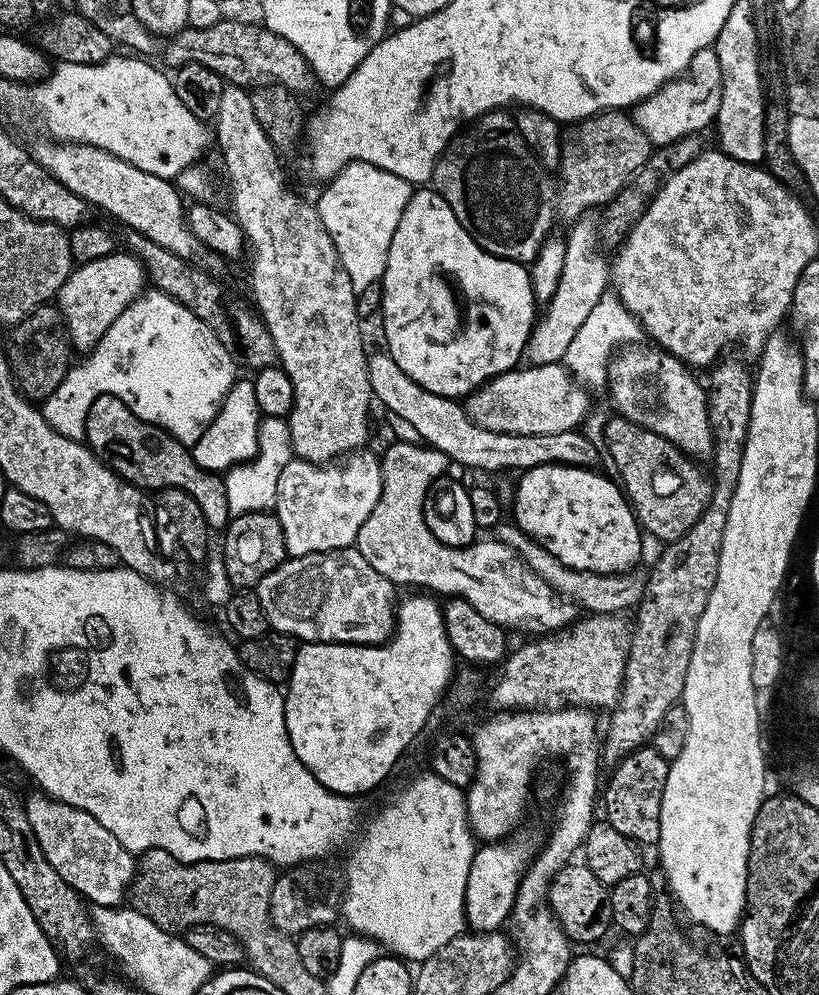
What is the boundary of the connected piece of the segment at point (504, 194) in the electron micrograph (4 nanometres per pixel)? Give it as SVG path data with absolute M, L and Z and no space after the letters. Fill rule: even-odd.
M497 110L494 112L487 112L484 116L479 116L478 119L471 121L455 136L448 144L447 150L442 153L439 160L434 166L434 174L430 181L431 187L444 199L450 206L450 210L454 210L454 218L458 218L458 222L462 222L462 226L470 234L470 238L474 238L474 242L478 242L478 246L482 246L482 250L486 250L495 256L501 256L507 260L513 260L519 264L528 266L531 265L532 259L538 254L538 250L542 246L545 238L553 235L556 224L556 219L568 220L567 222L575 222L588 212L591 208L598 206L598 208L606 206L616 197L618 190L622 190L622 186L626 186L626 182L630 182L630 178L634 178L634 174L638 174L638 170L642 170L642 166L652 157L654 146L646 138L646 134L642 134L640 127L635 124L631 115L624 110L613 110L610 112L599 112L596 116L588 116L584 120L573 123L572 128L563 133L562 143L560 145L560 167L558 175L560 175L560 185L557 186L551 180L549 173L540 165L540 161L536 159L536 155L530 150L530 146L526 146L526 142L522 138L522 134L516 125L516 117L511 111Z

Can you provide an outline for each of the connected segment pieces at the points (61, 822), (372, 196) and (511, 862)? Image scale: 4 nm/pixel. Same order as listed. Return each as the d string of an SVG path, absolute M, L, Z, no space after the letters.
M39 790L33 792L32 797L24 800L26 818L30 818L34 838L38 838L46 862L50 862L50 866L54 866L54 870L58 870L58 874L62 874L65 882L85 901L102 907L123 905L138 872L137 857L126 851L122 842L118 842L94 814L54 800Z
M355 160L323 188L324 193L315 201L315 206L346 274L350 274L350 282L357 292L380 284L388 261L390 238L394 238L394 230L398 230L398 221L402 219L402 210L406 210L406 202L410 202L413 185L398 178L398 174L390 174L390 170Z
M505 838L499 842L484 842L477 847L470 862L470 874L466 874L466 898L464 899L464 922L474 932L499 932L509 923L512 907L518 894L520 877L528 869L534 855L534 847L528 840Z

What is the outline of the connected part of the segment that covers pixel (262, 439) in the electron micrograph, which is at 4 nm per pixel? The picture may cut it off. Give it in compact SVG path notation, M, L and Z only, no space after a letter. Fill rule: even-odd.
M264 416L258 430L256 456L250 462L234 465L224 476L224 485L228 491L229 517L275 509L278 474L282 474L282 466L286 466L286 462L292 459L294 453L287 419L283 416Z

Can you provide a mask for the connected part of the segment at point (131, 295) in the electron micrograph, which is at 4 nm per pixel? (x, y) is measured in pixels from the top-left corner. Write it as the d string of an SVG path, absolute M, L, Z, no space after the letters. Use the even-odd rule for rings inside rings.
M117 250L108 256L85 260L73 267L58 293L58 307L73 349L91 350L102 334L114 326L114 318L118 318L126 306L144 295L144 280L146 284L145 265L128 250Z

